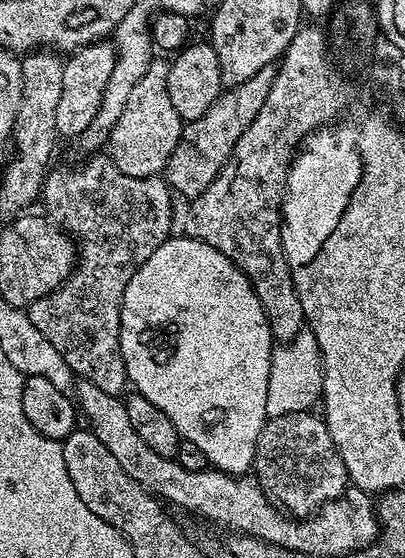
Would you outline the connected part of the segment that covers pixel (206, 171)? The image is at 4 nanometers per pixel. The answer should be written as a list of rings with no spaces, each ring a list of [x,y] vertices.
[[[263,67],[250,77],[250,81],[242,81],[238,85],[221,90],[214,105],[202,113],[202,117],[184,123],[184,131],[180,134],[178,145],[174,145],[174,153],[170,153],[170,161],[162,172],[169,188],[177,196],[185,195],[185,200],[197,199],[218,177],[218,173],[226,165],[230,153],[234,153],[234,145],[238,145],[238,137],[246,133],[250,121],[258,117],[262,105],[266,105],[266,97],[270,94],[270,85],[274,85],[276,67]]]

